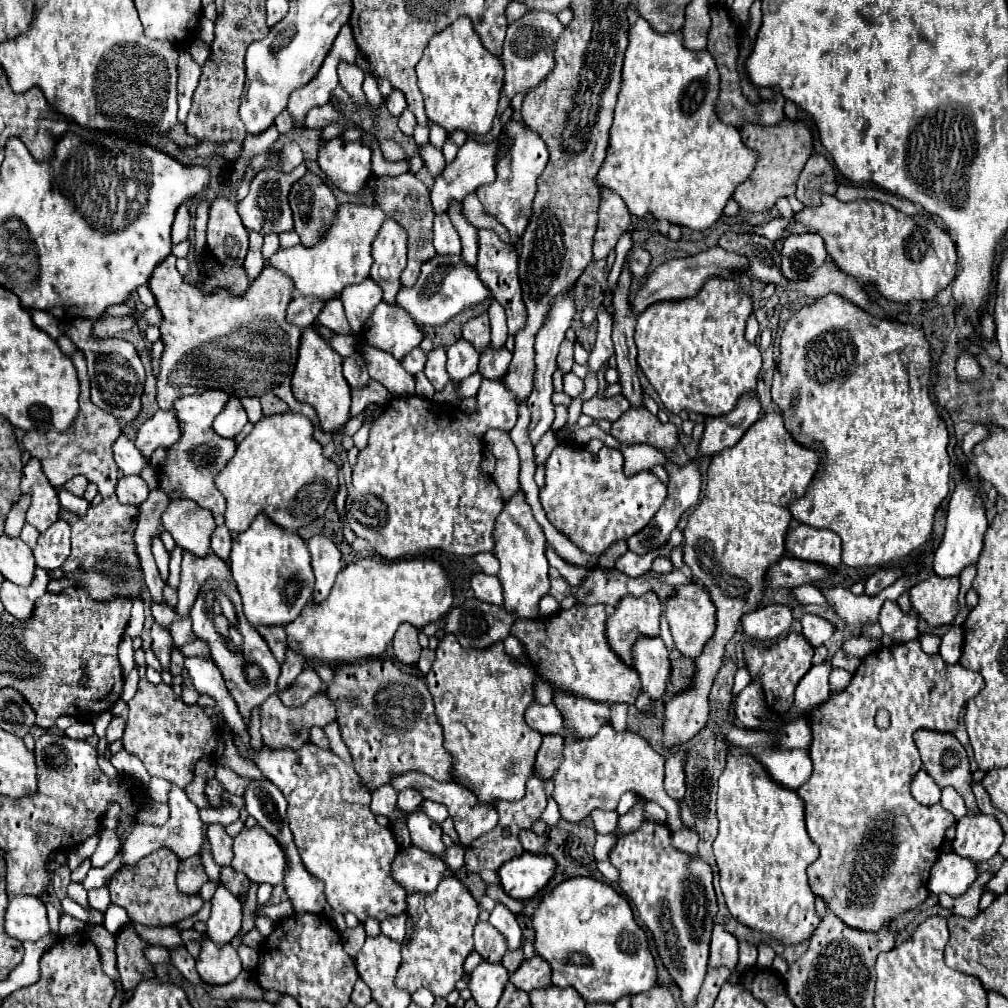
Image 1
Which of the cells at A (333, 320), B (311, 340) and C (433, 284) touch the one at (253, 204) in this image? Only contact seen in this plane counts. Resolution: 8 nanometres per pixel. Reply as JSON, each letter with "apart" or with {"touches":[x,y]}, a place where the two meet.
{"A":"apart","B":"apart","C":"apart"}

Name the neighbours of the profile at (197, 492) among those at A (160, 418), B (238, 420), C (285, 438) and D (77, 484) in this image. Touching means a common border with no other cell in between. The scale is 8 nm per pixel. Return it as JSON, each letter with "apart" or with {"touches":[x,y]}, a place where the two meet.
{"A":{"touches":[178,427]},"B":{"touches":[214,420]},"C":{"touches":[216,485]},"D":"apart"}

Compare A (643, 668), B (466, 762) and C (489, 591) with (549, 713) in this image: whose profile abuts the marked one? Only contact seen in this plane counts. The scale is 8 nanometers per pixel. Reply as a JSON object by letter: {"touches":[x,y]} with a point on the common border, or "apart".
{"A":"apart","B":{"touches":[527,723]},"C":"apart"}

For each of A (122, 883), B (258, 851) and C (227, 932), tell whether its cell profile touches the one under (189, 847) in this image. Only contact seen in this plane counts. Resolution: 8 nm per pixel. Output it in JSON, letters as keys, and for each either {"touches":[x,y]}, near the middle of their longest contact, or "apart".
{"A":{"touches":[151,853]},"B":"apart","C":"apart"}

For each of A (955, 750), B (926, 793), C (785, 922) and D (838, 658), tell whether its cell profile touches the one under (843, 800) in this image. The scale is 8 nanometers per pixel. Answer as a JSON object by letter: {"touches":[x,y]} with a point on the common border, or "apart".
{"A":{"touches":[916,745]},"B":{"touches":[914,797]},"C":{"touches":[811,840]},"D":{"touches":[857,667]}}

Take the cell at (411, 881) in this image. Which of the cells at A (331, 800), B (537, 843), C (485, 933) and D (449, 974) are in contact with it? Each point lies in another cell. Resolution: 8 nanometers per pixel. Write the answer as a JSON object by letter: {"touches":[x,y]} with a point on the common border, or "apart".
{"A":{"touches":[393,877]},"B":"apart","C":"apart","D":{"touches":[427,893]}}

